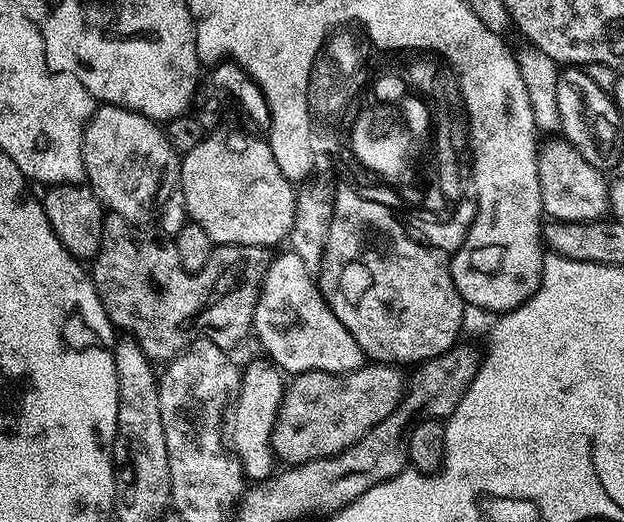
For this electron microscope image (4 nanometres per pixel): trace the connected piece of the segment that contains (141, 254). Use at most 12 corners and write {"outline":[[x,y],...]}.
{"outline":[[106,212],[93,286],[150,360],[253,328],[263,245],[198,273],[172,240]]}

